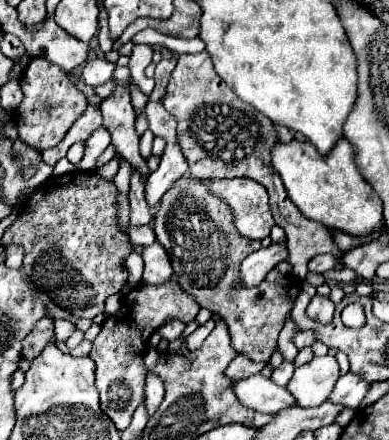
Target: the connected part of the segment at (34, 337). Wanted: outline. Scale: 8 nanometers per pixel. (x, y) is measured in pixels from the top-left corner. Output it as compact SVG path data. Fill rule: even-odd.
M40 318L32 332L24 338L22 342L22 356L26 360L32 360L40 354L40 350L44 350L44 346L50 342L50 338L54 336L54 320L52 318Z

